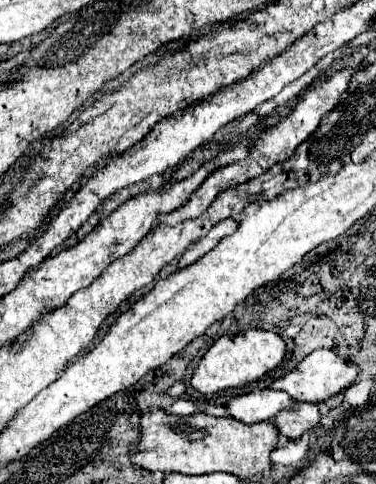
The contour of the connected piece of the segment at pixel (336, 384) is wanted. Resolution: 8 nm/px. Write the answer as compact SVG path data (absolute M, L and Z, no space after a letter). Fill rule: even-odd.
M317 349L311 355L307 355L291 373L273 381L271 387L277 391L289 393L295 401L321 403L321 401L327 401L331 397L337 397L347 387L351 387L355 383L357 375L359 375L359 367L355 363L347 363L341 355L337 355L331 349Z

